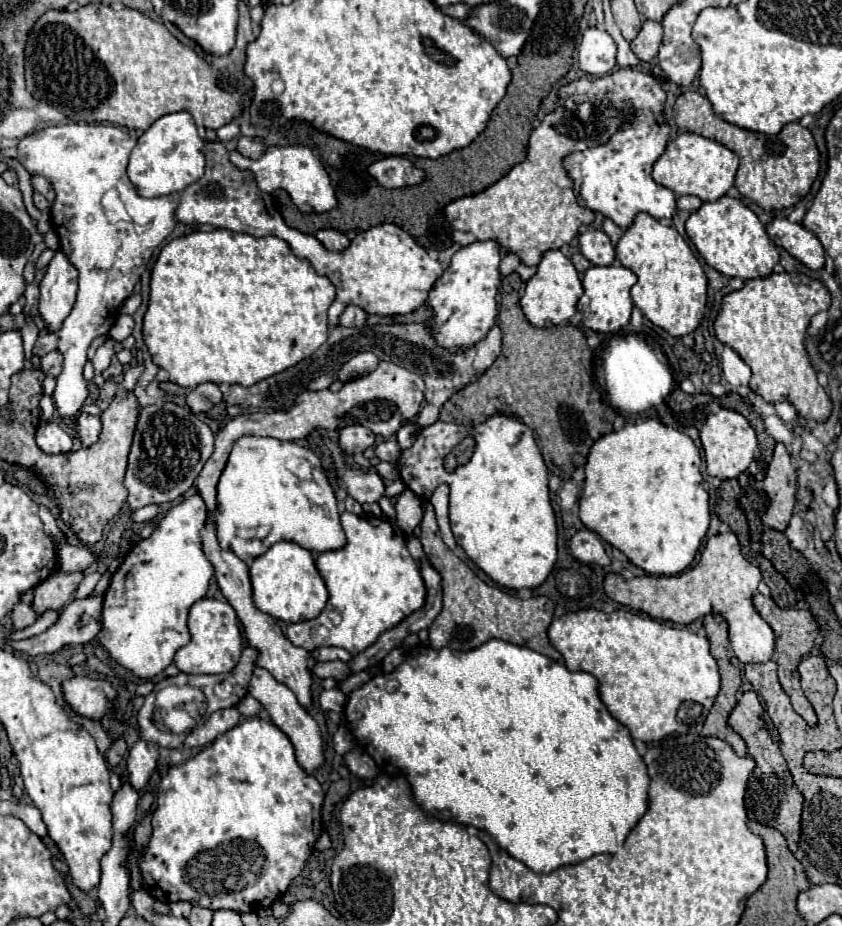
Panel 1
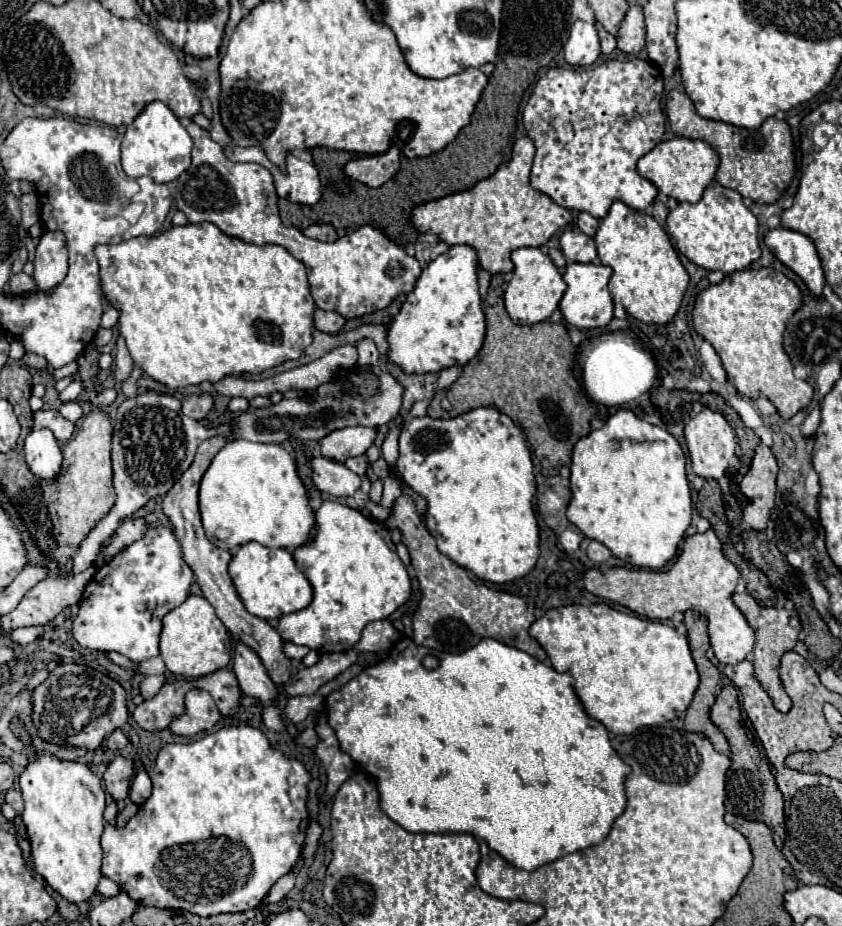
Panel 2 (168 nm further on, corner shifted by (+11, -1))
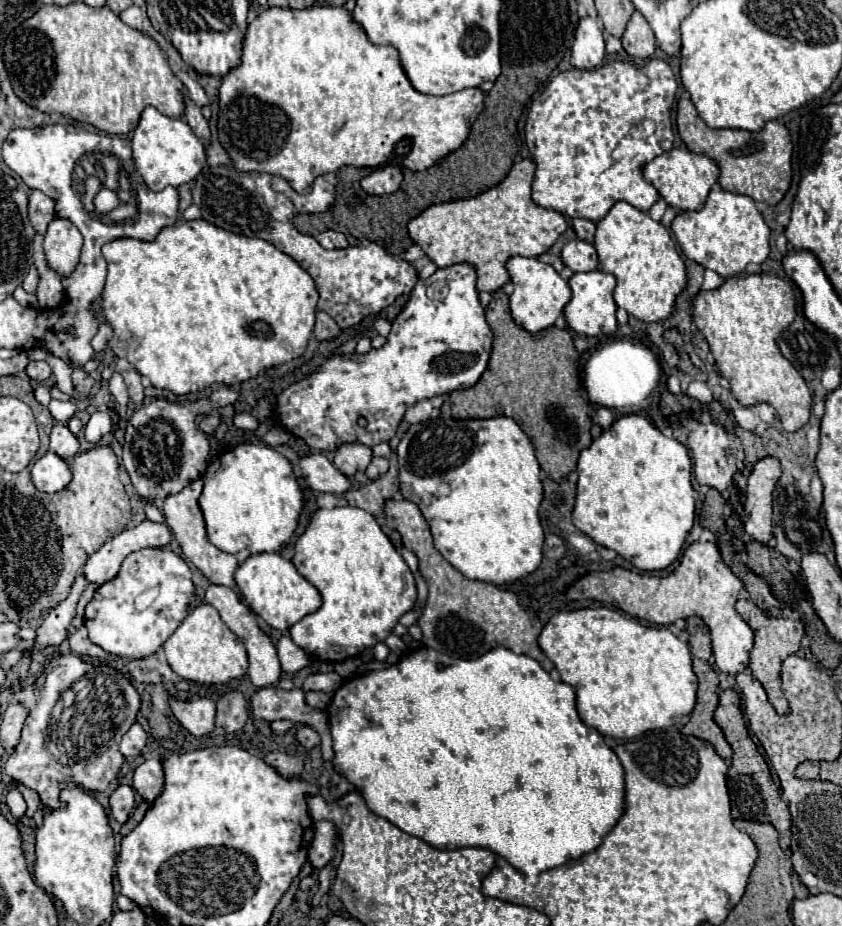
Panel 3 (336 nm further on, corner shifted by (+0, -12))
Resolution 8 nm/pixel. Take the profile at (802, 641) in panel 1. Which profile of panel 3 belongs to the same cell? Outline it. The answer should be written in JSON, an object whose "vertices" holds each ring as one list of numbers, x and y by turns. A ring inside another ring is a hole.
{"vertices":[[738,600,736,602,736,610,738,614,748,622,748,626,754,630,754,648,750,652,750,670,754,674,756,680,762,682,766,694,768,694,768,700,770,704,776,708,776,712,780,716,786,716,790,714,790,706,788,706,788,700,784,698,782,694,782,688,780,688,780,666,782,662,790,656,790,654,796,654,798,648,800,648,800,640,804,636,804,624,800,620,786,620,786,618,768,618,762,614,762,610,750,602,750,600]]}

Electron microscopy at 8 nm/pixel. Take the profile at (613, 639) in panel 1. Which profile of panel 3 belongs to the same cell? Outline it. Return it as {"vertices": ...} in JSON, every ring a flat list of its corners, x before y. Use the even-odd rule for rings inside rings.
{"vertices":[[604,606,592,610,584,608,554,614,538,636,538,644,554,662,562,682,576,688,576,706,582,722,604,736,632,740,648,730,666,730,684,716,690,716,696,706,698,678,692,670,692,654,688,644,680,642,668,628,640,624]]}

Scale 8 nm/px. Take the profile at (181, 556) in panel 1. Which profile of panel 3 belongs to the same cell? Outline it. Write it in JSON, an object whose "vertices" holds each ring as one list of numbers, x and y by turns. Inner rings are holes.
{"vertices":[[144,548,130,554,118,572,118,576,106,584,102,584,94,598,86,606,84,626,88,628,90,642,100,646,102,650,120,656,120,658,148,658,158,652,158,648,166,642,166,638,180,626,180,622,188,614,188,604,196,594,196,586,192,582,192,570,170,548]]}

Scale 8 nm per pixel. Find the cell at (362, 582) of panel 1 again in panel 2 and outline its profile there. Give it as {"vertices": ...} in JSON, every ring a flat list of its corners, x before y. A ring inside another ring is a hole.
{"vertices":[[323,501,323,505,315,511,313,533,305,545,293,551,293,559,313,587,313,601,301,611,283,615,279,619,277,631,285,641,305,645,319,653,351,649,359,641,359,635,369,621,387,619,411,597,411,581,407,569,397,557,397,551,385,543,381,525,373,519,363,517,361,511,341,505,337,501]]}

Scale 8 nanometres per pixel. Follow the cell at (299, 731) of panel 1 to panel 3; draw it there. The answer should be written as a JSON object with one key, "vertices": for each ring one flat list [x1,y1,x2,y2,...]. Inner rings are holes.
{"vertices":[[208,586,206,590,206,602,212,604,222,620,230,626,230,630,234,630,234,634,244,642,246,652,248,652,248,660,250,660,250,668,248,668,248,678,256,688,268,688,274,686,280,680,280,662,278,662,278,654,276,648,270,640,270,636,260,628,260,622,256,620,256,616,238,600,238,594,226,586]]}

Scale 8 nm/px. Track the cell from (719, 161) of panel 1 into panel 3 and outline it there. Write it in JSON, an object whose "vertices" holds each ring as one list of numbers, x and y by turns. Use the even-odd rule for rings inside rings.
{"vertices":[[670,150,658,158,654,158,644,168,644,178,660,192,660,196,672,206,680,210,700,210,708,198,708,192,718,182,720,168,714,160,704,154,694,154,690,150]]}

